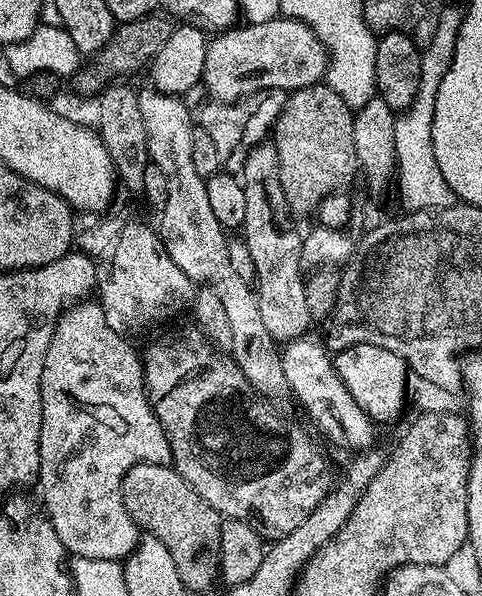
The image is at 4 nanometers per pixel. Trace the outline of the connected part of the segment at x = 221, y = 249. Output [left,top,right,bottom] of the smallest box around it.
[139,86,288,398]

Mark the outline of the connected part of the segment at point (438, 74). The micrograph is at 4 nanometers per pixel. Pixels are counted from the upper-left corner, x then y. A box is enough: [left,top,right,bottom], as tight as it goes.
[395,4,464,211]

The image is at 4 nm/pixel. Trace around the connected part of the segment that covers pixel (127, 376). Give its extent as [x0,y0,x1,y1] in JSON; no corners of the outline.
[38,302,172,561]

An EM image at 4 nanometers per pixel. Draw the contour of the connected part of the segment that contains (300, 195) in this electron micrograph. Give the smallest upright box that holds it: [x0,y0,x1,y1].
[274,82,358,218]

